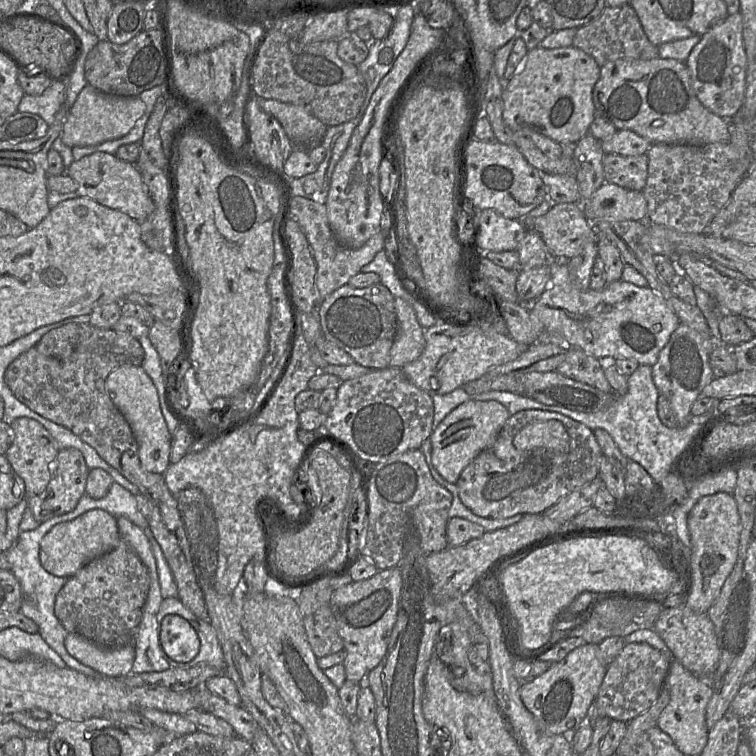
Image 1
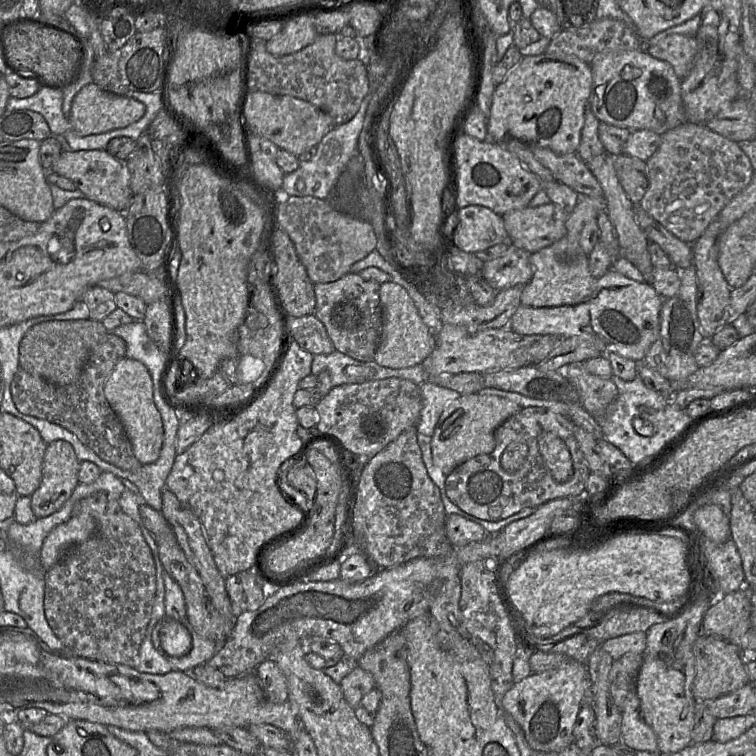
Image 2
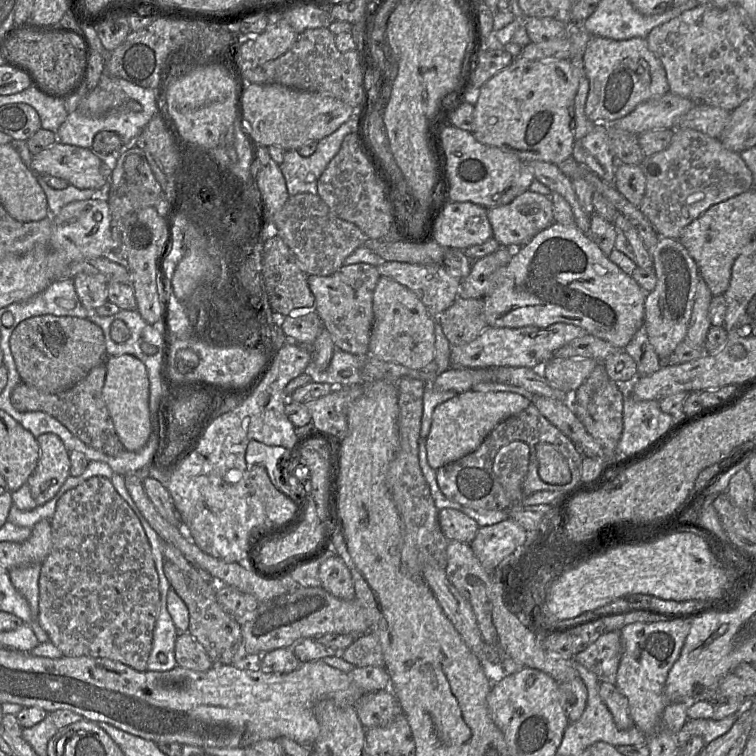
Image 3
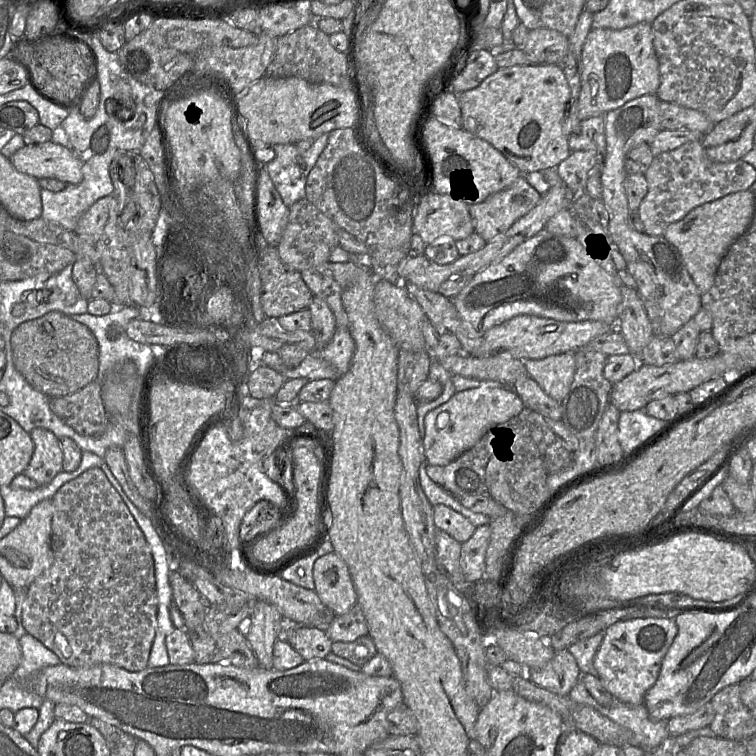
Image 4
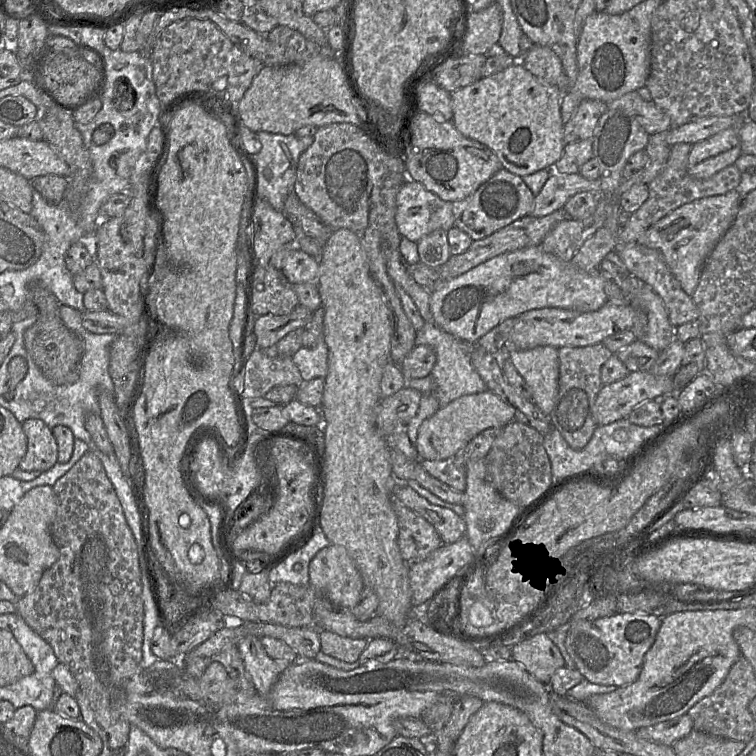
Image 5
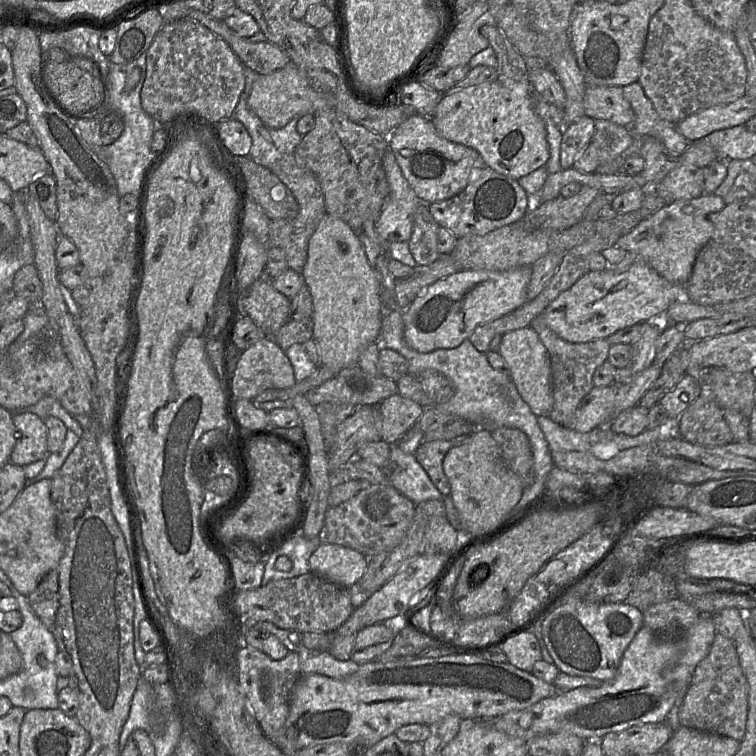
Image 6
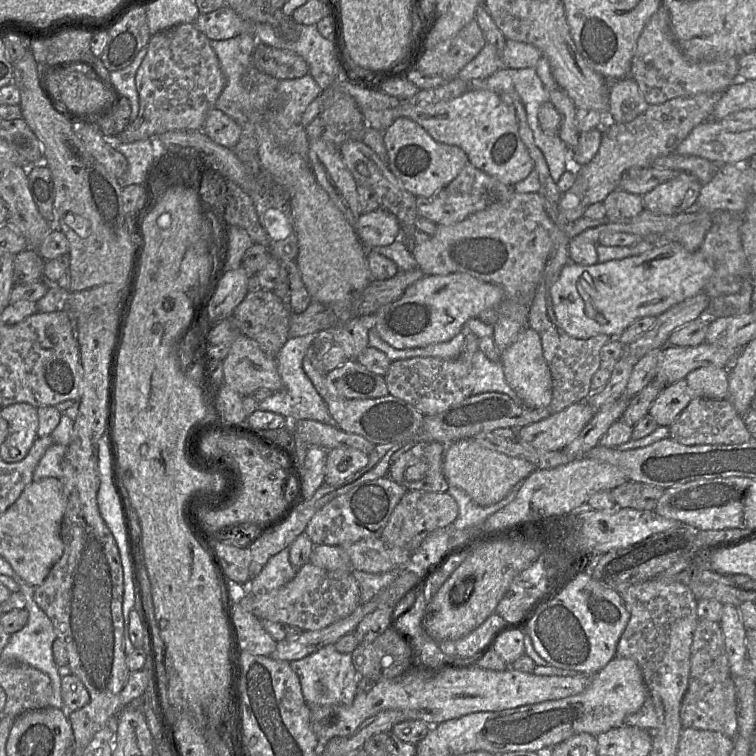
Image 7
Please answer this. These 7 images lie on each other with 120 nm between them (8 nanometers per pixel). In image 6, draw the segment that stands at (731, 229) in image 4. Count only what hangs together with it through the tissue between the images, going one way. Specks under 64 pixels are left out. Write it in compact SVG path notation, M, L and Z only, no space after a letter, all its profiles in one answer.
M703 194L697 198L668 203L651 216L643 219L630 232L619 237L615 247L638 254L661 276L672 283L687 284L699 251L710 240L714 224L710 216L727 204L716 194Z

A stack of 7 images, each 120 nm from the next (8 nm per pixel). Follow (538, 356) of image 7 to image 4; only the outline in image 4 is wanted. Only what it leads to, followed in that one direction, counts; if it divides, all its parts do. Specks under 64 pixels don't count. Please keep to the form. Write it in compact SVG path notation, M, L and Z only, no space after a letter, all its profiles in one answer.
M574 352L542 359L524 359L529 376L553 399L560 402L568 393L575 374Z

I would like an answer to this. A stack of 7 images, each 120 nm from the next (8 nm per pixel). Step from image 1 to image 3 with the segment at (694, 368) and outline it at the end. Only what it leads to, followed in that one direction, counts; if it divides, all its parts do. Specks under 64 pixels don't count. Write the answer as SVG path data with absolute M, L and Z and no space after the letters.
M660 237L650 255L657 283L654 290L647 292L644 327L660 360L666 360L686 337L695 302L699 269L687 249L677 239Z

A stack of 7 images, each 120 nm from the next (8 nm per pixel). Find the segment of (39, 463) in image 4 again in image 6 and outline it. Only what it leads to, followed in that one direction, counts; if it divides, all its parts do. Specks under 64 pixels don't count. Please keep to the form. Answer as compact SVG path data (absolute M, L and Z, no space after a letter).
M19 411L13 413L12 420L18 438L10 456L10 462L19 466L27 466L47 457L47 427L38 415Z

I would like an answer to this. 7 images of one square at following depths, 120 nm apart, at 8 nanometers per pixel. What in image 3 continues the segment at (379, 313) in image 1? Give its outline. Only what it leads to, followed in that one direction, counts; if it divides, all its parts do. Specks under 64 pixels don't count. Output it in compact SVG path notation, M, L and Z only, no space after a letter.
M366 263L342 266L329 276L308 276L308 285L315 297L316 312L341 350L355 355L369 352L374 322L373 294L380 277L377 267Z

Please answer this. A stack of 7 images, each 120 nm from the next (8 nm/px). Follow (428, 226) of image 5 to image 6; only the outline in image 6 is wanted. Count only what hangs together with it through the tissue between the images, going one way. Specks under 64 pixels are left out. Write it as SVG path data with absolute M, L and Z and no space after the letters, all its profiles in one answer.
M391 149L385 151L382 166L389 183L389 195L380 212L376 230L389 242L408 242L413 229L413 217L421 205L429 205L411 188L396 162Z

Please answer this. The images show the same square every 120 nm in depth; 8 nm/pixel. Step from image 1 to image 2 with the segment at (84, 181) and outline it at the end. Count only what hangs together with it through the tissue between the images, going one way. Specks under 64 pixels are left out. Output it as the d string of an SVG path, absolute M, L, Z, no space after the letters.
M106 150L62 151L50 171L73 181L87 199L119 212L127 210L134 195L125 161L116 159Z

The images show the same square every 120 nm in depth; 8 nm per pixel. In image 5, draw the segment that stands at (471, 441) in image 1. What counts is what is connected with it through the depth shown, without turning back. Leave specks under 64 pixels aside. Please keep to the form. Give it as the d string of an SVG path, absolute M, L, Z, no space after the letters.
M490 390L461 396L423 421L415 443L422 460L444 460L454 455L485 429L503 427L514 420L516 410Z

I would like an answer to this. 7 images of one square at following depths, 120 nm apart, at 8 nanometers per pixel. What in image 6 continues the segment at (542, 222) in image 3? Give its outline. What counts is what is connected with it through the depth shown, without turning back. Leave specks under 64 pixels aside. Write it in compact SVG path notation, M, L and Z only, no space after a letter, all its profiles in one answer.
M484 167L470 172L465 189L459 194L428 205L430 214L439 226L451 231L457 238L485 235L497 228L522 219L527 212L528 194L517 180Z

